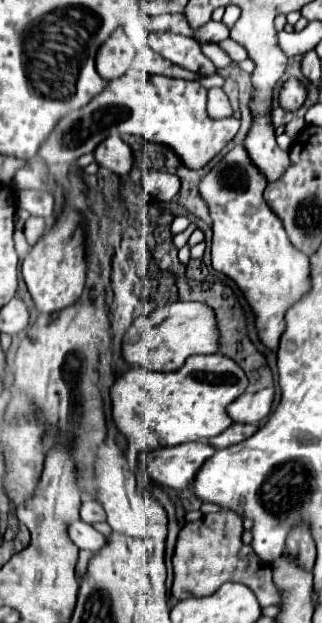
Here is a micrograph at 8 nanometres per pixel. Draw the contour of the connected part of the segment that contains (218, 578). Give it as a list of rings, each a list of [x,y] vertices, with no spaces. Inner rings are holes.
[[[229,509],[221,513],[203,515],[199,521],[193,523],[185,523],[177,537],[177,547],[173,555],[175,579],[171,595],[177,601],[189,597],[205,597],[213,595],[223,583],[235,581],[251,587],[251,591],[257,595],[263,607],[281,605],[283,593],[275,587],[271,579],[271,565],[259,559],[249,545],[243,545],[241,533],[243,533],[243,519]],[[259,563],[261,563],[261,579],[259,579]]]

